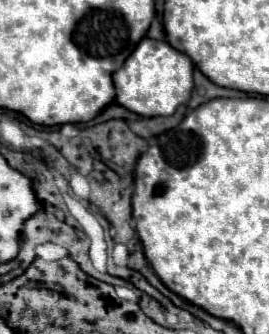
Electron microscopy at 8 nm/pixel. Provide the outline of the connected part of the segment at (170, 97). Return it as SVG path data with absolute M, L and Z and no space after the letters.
M145 37L139 47L127 57L123 67L113 75L117 103L143 117L173 115L175 109L191 99L193 91L193 61L175 51L167 41Z

